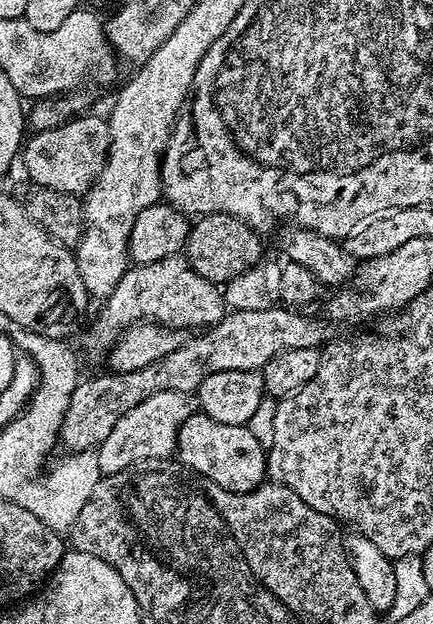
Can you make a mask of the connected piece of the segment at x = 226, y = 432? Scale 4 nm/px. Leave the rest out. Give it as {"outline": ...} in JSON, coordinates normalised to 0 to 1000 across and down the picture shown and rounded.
{"outline":[[[471,662],[439,665],[418,681],[409,736],[420,747],[510,777],[522,787],[584,787],[617,768],[612,715],[577,686],[557,679],[513,679]]]}

